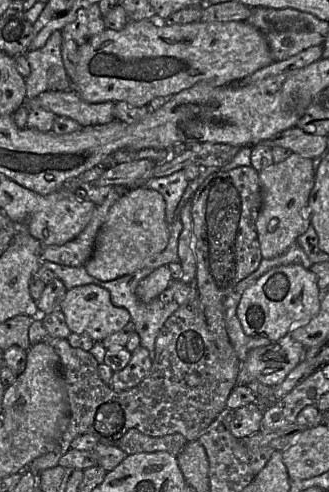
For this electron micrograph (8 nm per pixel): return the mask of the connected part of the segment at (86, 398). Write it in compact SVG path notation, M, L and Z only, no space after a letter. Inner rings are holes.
M198 291L194 299L180 305L167 319L156 339L155 357L148 376L138 386L129 390L115 391L110 385L105 384L98 373L99 364L90 351L72 347L68 339L54 338L49 335L45 337L44 342L52 346L59 357L60 371L65 380L68 393L70 422L56 449L30 463L29 470L33 473L56 467L60 458L71 449L71 442L76 437L84 434L93 435L99 442L111 446L117 446L119 440L132 428L150 437L181 434L188 441L197 441L216 417L227 407L227 399L236 386L241 365L241 361L236 354L232 354L227 359L220 358L220 352L207 327ZM190 374L200 376L198 386L190 387L187 385L186 377Z

